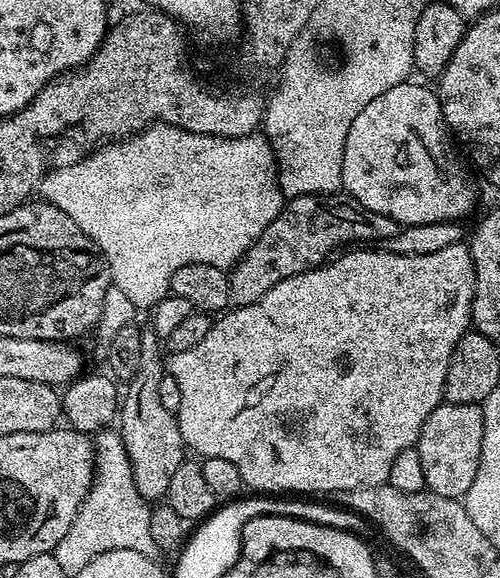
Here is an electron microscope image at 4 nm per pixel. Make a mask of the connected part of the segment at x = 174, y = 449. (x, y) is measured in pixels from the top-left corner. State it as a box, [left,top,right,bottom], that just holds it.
[118,330,186,502]

